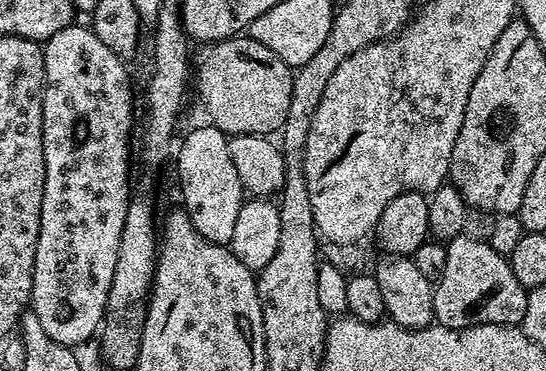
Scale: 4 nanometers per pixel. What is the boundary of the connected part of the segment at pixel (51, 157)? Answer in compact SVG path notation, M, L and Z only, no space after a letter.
M73 22L68 27L58 30L58 34L54 34L48 40L43 41L44 50L44 101L42 102L42 142L44 143L44 161L46 162L46 178L44 179L44 189L42 190L42 214L40 215L40 229L38 230L38 246L34 254L34 270L32 271L32 298L30 301L30 311L38 318L38 322L42 322L42 326L46 329L46 334L50 334L50 338L54 338L54 342L65 344L67 348L79 349L79 344L84 344L88 339L95 337L99 333L103 322L104 312L108 308L108 295L110 294L110 282L114 278L114 266L118 262L118 242L122 242L122 226L126 222L126 210L128 209L128 201L130 199L130 187L128 188L128 139L132 136L132 84L128 81L128 72L124 69L125 61L121 57L114 55L110 50L106 50L106 46L102 46L102 42L98 42L98 38L92 33L91 27L84 26L79 28L79 23Z

